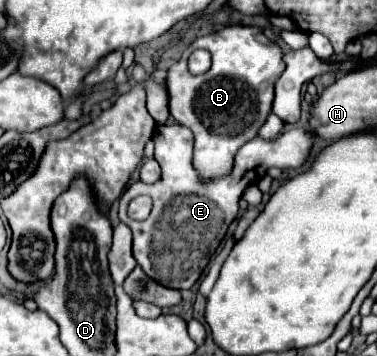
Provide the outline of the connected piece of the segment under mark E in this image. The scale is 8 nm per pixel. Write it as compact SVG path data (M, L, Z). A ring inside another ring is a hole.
M164 124L154 132L154 158L160 162L162 176L154 184L134 182L120 196L118 216L132 230L134 236L134 258L142 270L160 282L162 286L186 290L192 288L206 268L210 256L222 242L228 226L238 214L238 200L250 182L262 178L264 170L276 168L298 168L308 158L312 146L312 132L306 128L290 128L282 132L276 140L252 138L246 142L234 158L234 170L230 176L202 186L198 174L192 168L192 132L180 124ZM148 194L154 202L152 214L144 222L134 222L126 216L128 202L134 196Z

